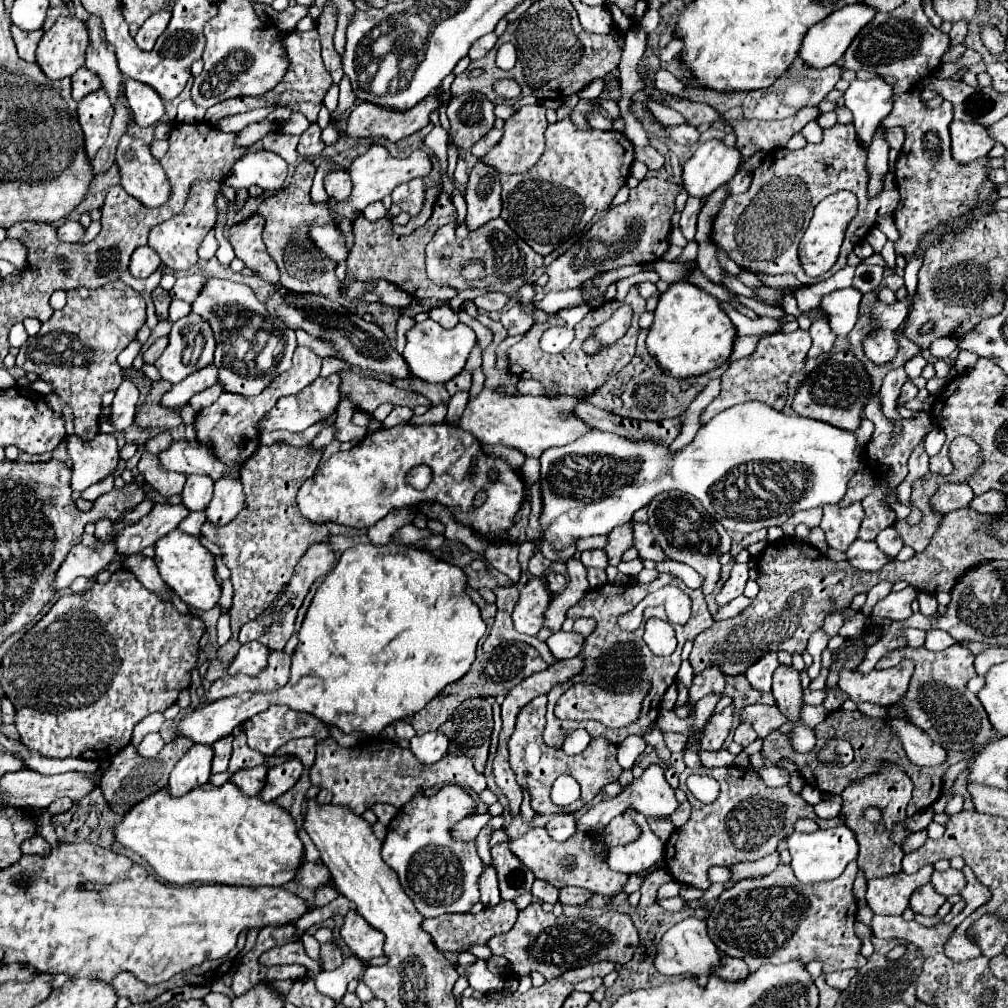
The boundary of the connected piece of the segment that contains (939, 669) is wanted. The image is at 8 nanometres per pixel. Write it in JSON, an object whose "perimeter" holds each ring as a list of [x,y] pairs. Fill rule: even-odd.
{"perimeter":[[[955,644],[943,652],[931,652],[927,648],[899,648],[887,652],[879,662],[877,670],[885,670],[897,666],[903,658],[911,658],[915,662],[915,674],[909,684],[909,692],[905,700],[899,704],[907,710],[909,720],[929,734],[929,738],[941,744],[945,750],[957,752],[973,752],[977,754],[985,744],[995,740],[995,730],[987,718],[987,712],[979,698],[973,692],[967,692],[967,682],[977,676],[973,660],[975,656],[969,652],[967,646]]]}

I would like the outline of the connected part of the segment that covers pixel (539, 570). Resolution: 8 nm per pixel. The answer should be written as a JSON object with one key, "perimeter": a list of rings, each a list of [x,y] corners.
{"perimeter":[[[535,542],[535,544],[537,544],[537,552],[535,552],[535,556],[529,560],[529,572],[531,572],[531,576],[537,576],[537,578],[541,578],[541,580],[545,582],[545,570],[551,566],[551,562],[541,556],[541,552],[539,552],[539,544],[541,544],[541,542]]]}

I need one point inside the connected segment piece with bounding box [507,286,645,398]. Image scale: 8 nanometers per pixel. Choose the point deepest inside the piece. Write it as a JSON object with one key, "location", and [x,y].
{"location":[570,372]}

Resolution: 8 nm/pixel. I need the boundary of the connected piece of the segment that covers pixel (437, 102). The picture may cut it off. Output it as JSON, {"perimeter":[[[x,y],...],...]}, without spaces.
{"perimeter":[[[427,96],[425,100],[421,100],[421,104],[417,104],[417,108],[411,108],[411,112],[389,112],[385,108],[377,108],[375,104],[359,104],[351,110],[349,118],[347,118],[347,136],[349,138],[371,138],[371,136],[379,136],[379,138],[387,138],[391,142],[399,142],[407,136],[411,136],[413,132],[421,130],[423,126],[429,124],[429,112],[441,106],[441,96]]]}

